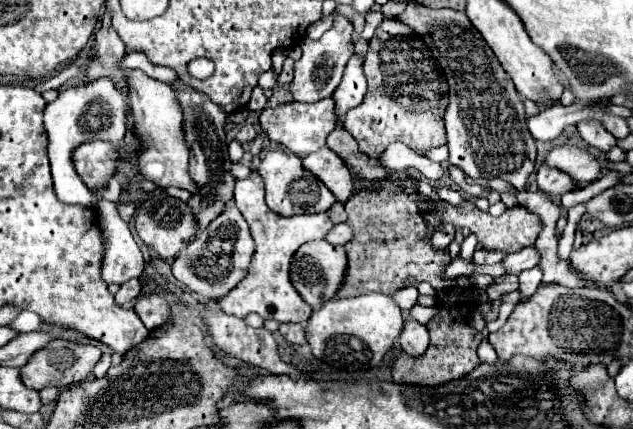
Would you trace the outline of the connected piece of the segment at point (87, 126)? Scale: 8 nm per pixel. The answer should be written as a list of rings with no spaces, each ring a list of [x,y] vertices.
[[[106,78],[62,90],[60,96],[54,102],[50,102],[44,110],[44,130],[48,136],[48,156],[52,164],[54,190],[58,200],[66,204],[80,204],[86,208],[94,208],[96,198],[81,181],[80,176],[74,172],[70,154],[78,144],[92,140],[106,140],[118,150],[126,132],[126,98]]]

